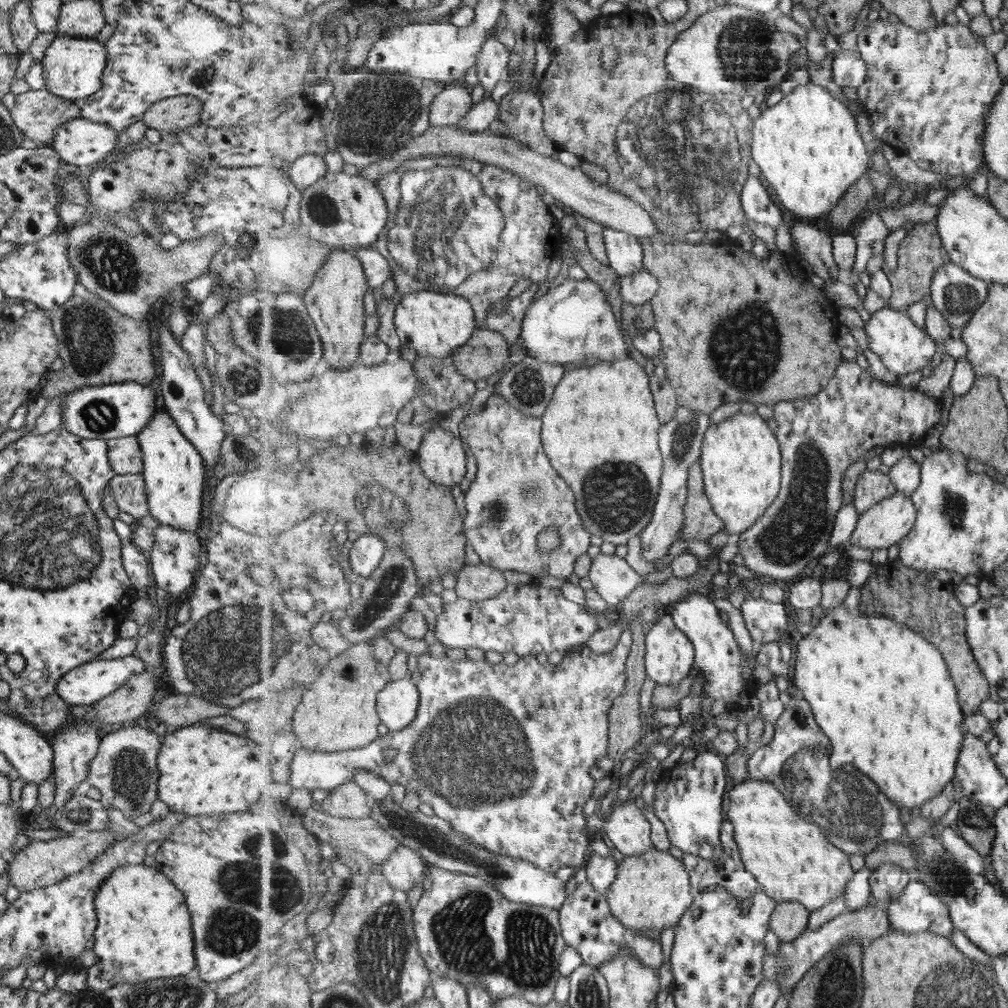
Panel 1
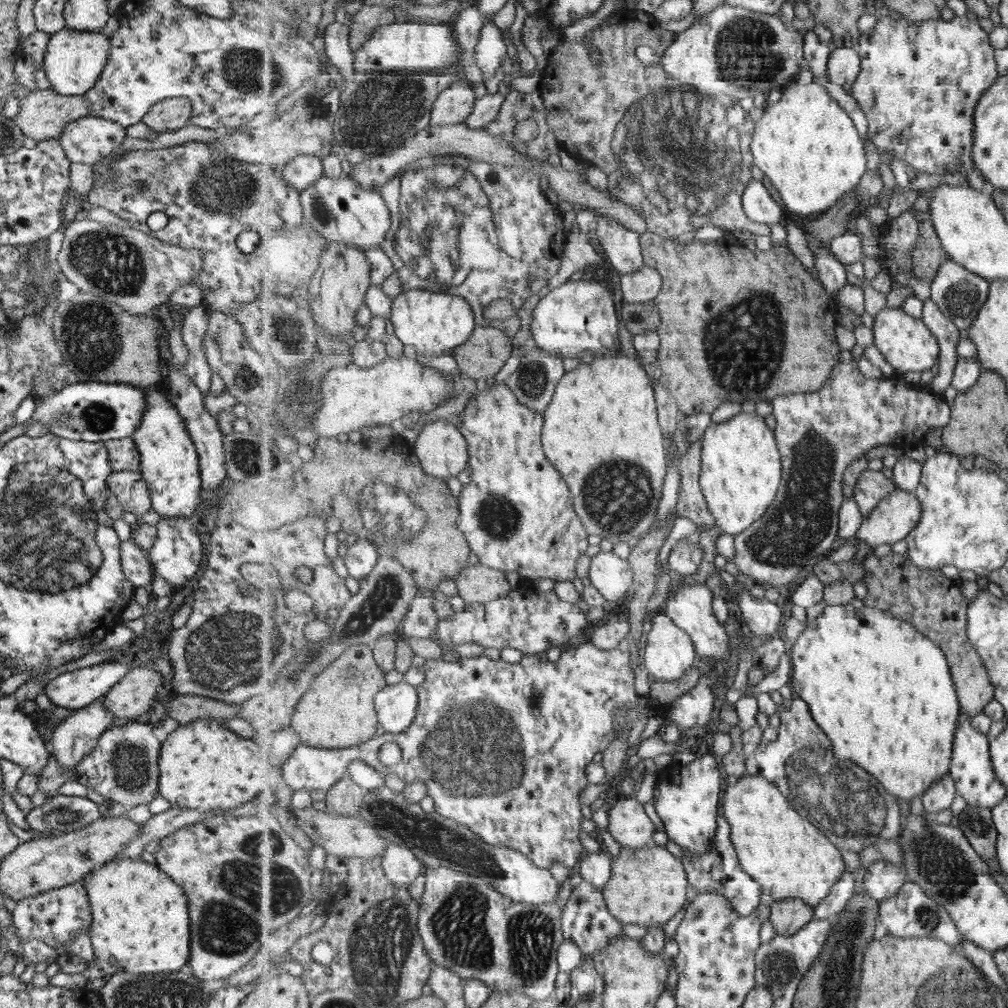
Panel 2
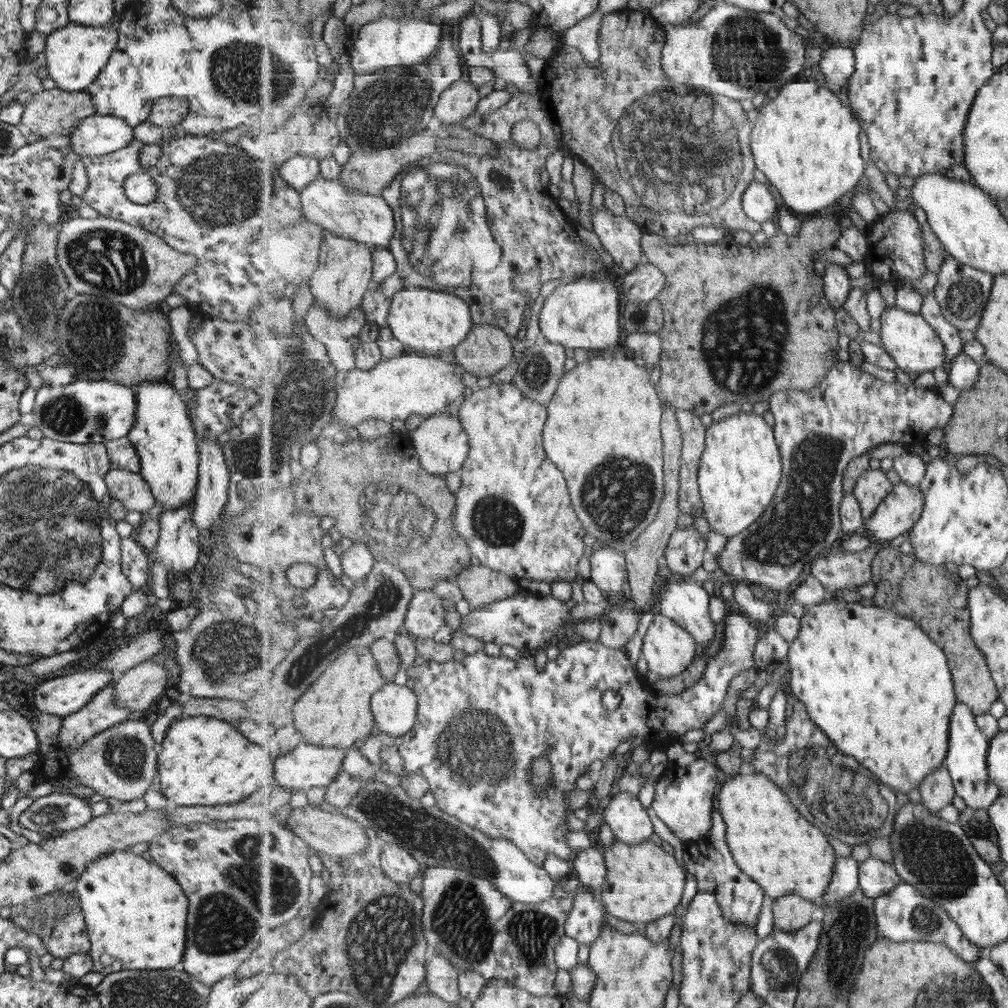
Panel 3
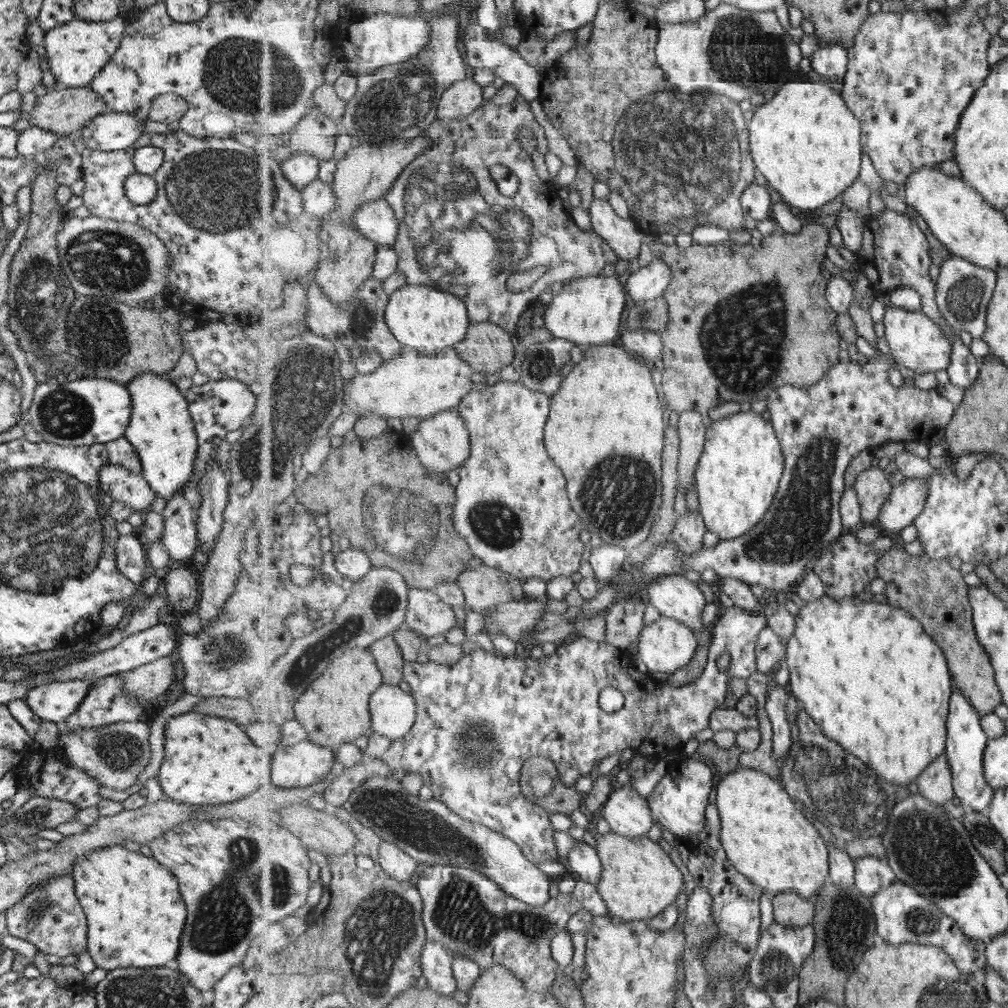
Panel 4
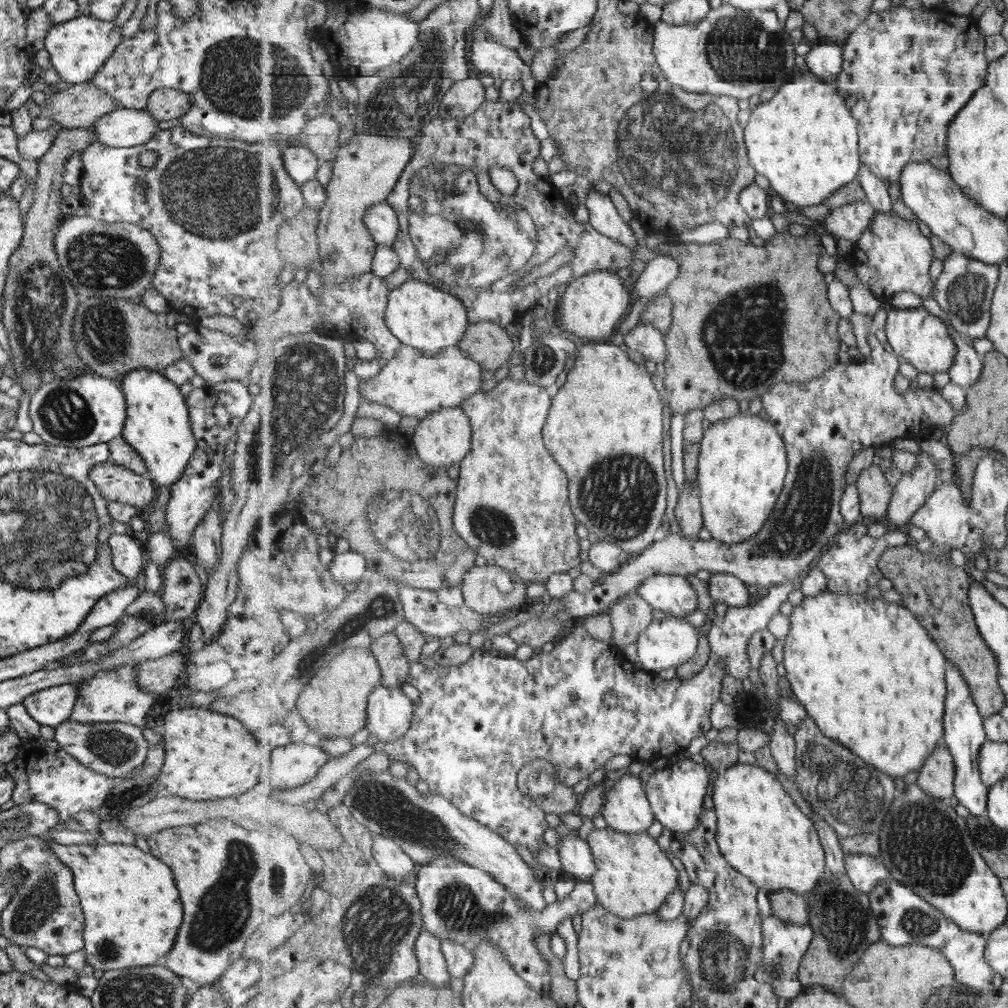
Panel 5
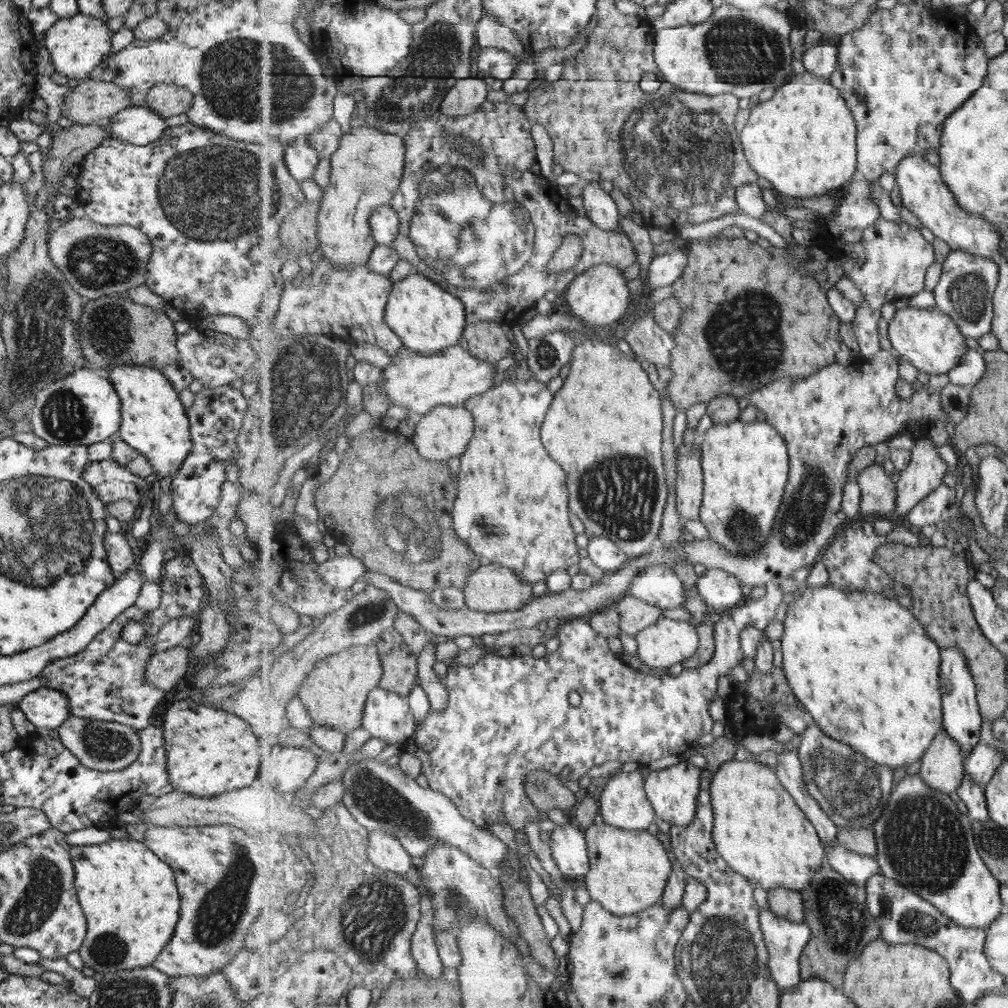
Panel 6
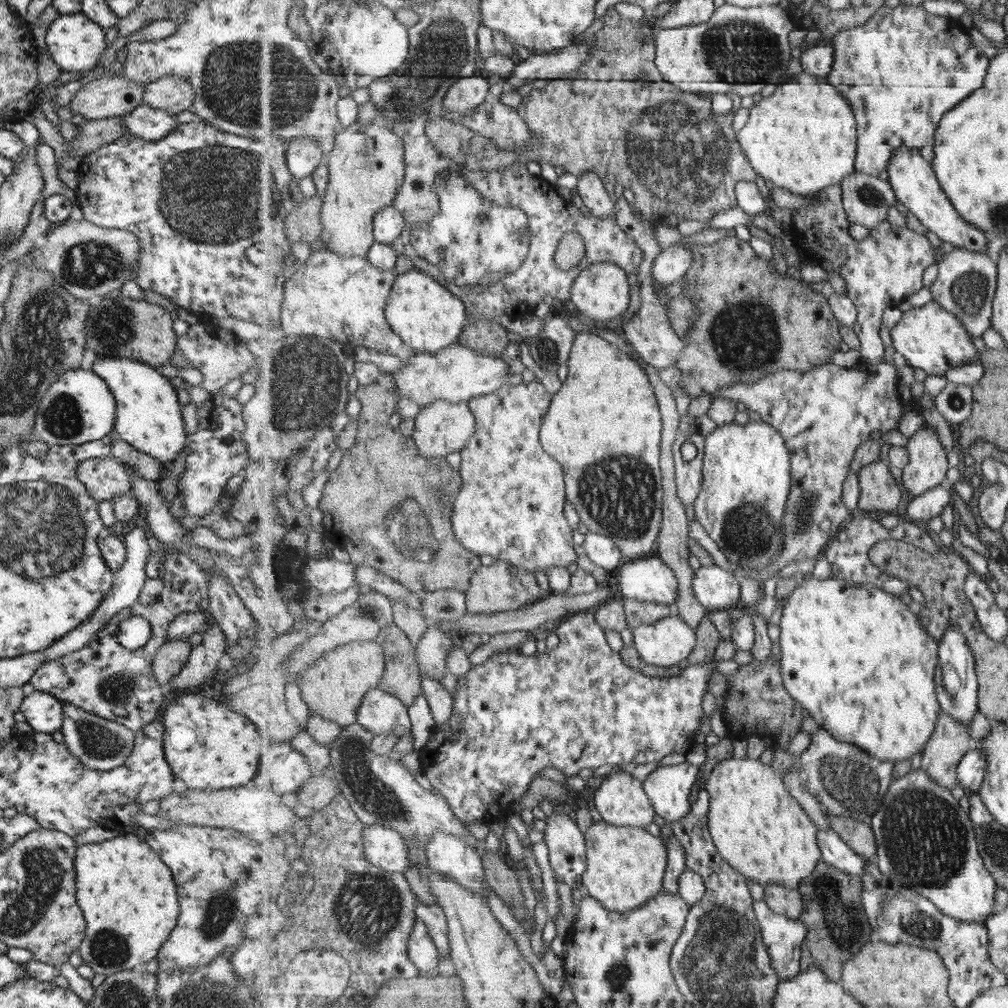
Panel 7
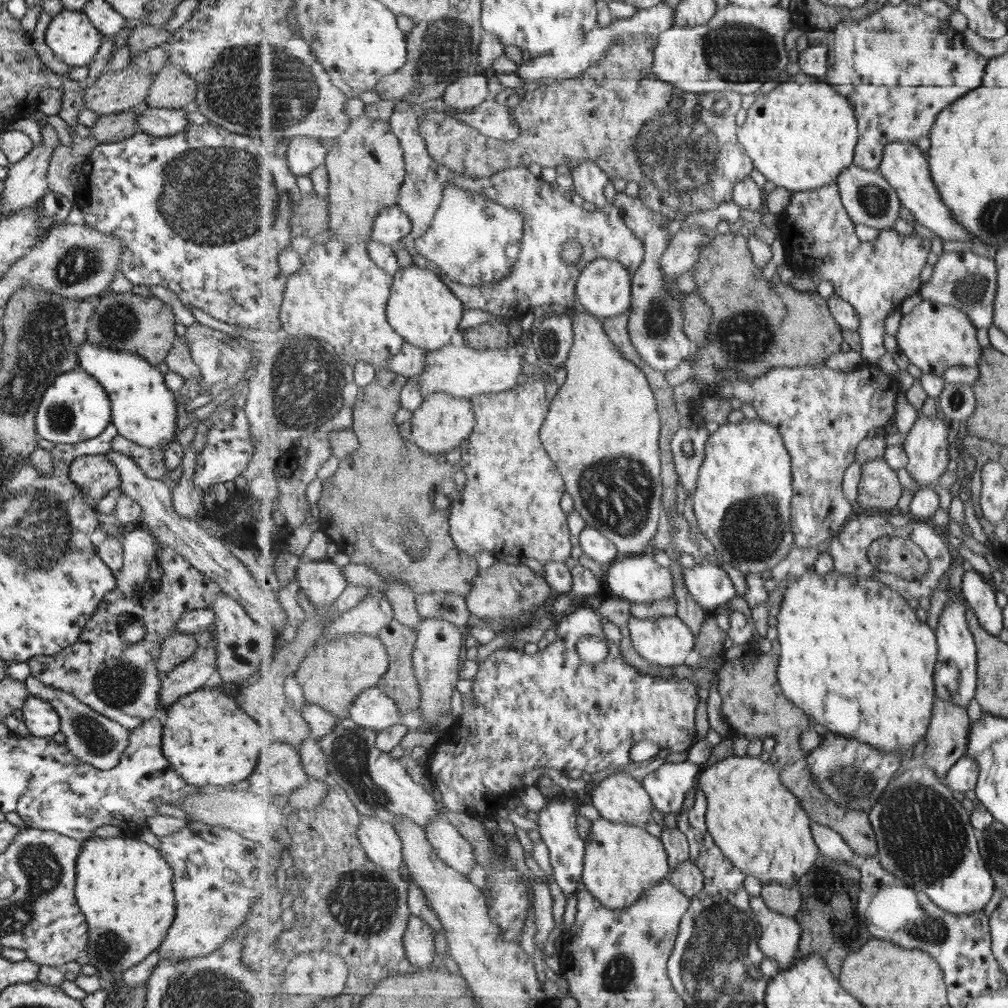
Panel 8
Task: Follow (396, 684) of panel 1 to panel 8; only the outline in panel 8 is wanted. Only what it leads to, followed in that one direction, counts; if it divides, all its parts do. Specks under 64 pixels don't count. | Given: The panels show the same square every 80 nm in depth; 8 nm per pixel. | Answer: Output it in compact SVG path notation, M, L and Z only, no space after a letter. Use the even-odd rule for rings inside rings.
M378 686L364 690L353 701L351 719L359 726L375 729L377 733L387 730L390 726L402 723L403 712L384 690Z

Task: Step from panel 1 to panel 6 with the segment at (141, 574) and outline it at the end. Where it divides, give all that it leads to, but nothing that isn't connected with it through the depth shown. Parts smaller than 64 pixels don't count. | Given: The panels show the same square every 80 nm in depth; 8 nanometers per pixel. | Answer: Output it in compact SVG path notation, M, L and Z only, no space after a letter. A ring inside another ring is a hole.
M107 532L102 543L110 570L116 577L120 577L123 572L137 567L133 562L135 560L133 547L125 541L123 533L119 535L119 533Z

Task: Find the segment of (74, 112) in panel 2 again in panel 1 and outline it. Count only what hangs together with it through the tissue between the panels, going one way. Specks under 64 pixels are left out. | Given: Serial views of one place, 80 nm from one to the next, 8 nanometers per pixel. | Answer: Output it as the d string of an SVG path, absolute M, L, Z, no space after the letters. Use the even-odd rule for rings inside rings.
M29 90L28 92L15 96L13 108L10 110L12 124L18 132L38 145L48 145L53 139L53 132L61 124L79 117L80 104L65 101L47 90Z

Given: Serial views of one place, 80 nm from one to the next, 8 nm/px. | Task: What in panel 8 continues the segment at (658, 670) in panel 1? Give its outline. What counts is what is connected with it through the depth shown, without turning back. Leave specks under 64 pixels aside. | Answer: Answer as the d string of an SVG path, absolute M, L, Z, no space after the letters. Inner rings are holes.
M633 615L627 627L634 649L649 663L681 668L696 646L696 636L679 616L642 619Z

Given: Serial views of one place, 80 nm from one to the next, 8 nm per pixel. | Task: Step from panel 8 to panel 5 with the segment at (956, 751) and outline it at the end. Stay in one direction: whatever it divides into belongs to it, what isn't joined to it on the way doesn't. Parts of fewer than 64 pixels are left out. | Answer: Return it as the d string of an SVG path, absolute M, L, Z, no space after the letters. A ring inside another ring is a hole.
M941 744L929 755L918 772L917 783L934 797L949 800L953 798L957 767L947 744Z

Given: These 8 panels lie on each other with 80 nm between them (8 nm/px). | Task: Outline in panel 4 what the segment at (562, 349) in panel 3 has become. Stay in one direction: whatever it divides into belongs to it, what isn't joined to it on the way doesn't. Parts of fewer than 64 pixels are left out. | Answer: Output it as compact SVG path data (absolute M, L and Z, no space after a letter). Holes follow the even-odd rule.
M557 337L528 345L520 354L522 374L519 382L551 398L564 382L561 370L570 362L575 346L574 342Z

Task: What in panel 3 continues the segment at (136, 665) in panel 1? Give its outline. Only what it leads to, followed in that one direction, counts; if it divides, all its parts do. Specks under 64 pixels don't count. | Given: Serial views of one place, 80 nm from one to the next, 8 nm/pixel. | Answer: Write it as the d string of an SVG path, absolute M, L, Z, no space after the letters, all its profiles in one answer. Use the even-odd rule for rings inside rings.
M108 670L75 671L69 675L53 676L33 689L32 702L38 713L64 719L83 708L102 686L114 682L117 676Z

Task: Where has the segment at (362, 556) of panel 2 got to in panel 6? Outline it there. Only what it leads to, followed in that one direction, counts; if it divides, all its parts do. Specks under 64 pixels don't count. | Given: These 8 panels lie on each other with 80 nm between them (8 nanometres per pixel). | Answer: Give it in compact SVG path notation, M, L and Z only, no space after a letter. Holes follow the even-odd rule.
M349 553L345 556L331 556L319 565L318 575L336 589L351 589L355 582L364 578L367 564L361 558Z

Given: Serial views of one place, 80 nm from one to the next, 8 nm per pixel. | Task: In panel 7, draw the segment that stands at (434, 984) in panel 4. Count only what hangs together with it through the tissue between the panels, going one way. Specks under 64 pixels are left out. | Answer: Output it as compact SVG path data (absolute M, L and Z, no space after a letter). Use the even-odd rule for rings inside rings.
M420 919L414 922L413 934L409 939L409 956L421 970L431 970L439 964L439 950L429 936L429 928Z

